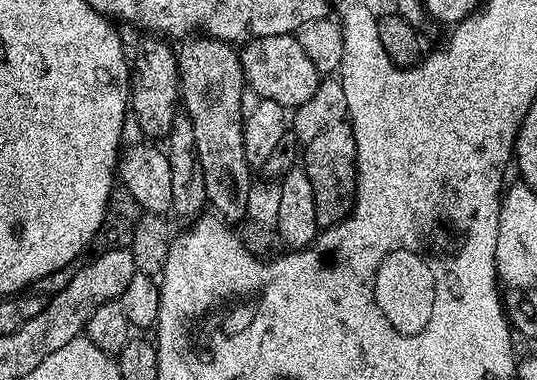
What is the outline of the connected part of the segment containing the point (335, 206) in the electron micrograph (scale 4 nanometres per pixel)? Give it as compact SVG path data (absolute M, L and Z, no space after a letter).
M346 120L325 127L321 135L306 142L301 153L301 168L309 175L313 187L313 211L317 211L320 230L332 229L351 213L355 205L355 184L357 183L357 143Z

